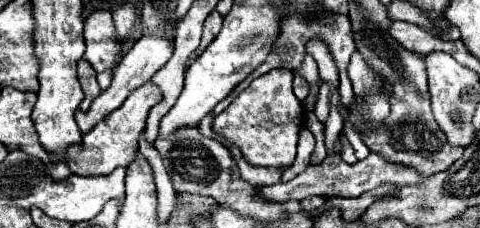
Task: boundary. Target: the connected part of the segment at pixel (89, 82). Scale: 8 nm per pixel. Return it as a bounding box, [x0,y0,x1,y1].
[78,59,100,111]

